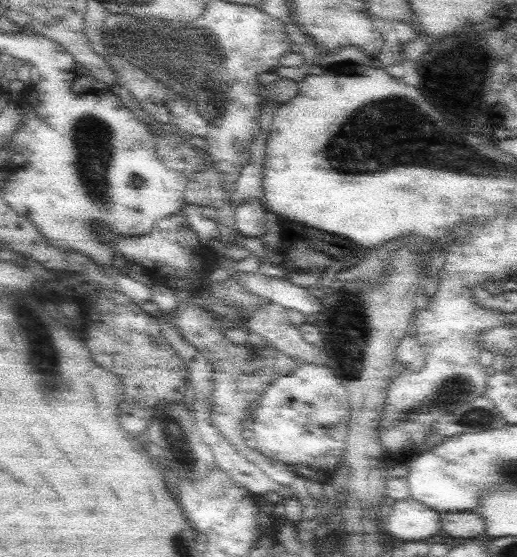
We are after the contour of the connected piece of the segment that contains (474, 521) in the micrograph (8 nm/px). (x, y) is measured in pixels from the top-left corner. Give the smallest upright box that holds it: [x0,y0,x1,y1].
[440,511,485,538]

